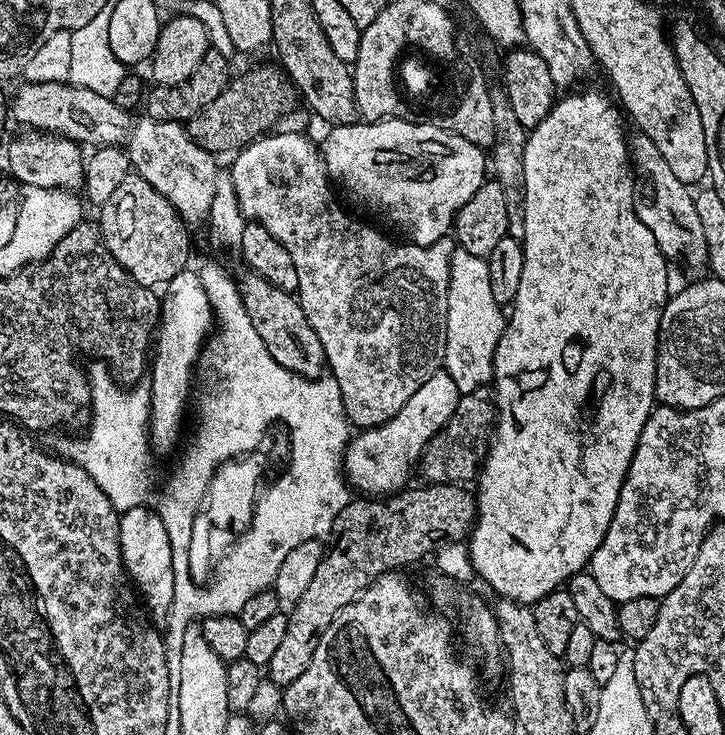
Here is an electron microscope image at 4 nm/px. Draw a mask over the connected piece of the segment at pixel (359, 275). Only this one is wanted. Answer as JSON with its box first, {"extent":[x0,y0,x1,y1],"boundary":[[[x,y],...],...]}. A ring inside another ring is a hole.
{"extent":[230,130,454,430],"boundary":[[[279,130],[261,136],[259,140],[247,144],[246,147],[235,153],[233,160],[236,161],[232,164],[230,177],[234,190],[237,192],[241,214],[249,221],[260,223],[275,240],[282,242],[282,246],[286,246],[286,250],[294,262],[294,270],[298,274],[298,299],[310,326],[314,326],[314,334],[318,334],[324,347],[324,358],[330,369],[331,379],[336,381],[338,390],[342,394],[347,423],[353,424],[357,430],[377,428],[390,418],[394,418],[394,414],[398,414],[398,410],[402,410],[402,406],[406,406],[406,402],[410,402],[414,390],[418,390],[418,386],[422,386],[422,382],[426,382],[426,378],[430,378],[441,367],[444,359],[444,343],[446,342],[448,271],[450,270],[454,244],[448,238],[434,242],[430,246],[418,246],[411,242],[395,244],[390,237],[383,236],[378,229],[371,228],[370,225],[363,224],[360,220],[355,220],[336,201],[336,196],[332,193],[333,185],[330,183],[329,174],[324,169],[324,157],[320,155],[319,147],[315,143],[312,145],[306,137],[304,132],[281,132]]]}

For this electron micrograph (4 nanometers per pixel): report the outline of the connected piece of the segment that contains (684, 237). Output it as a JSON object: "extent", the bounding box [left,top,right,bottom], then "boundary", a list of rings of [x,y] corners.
{"extent":[628,131,708,268],"boundary":[[[637,131],[636,136],[629,135],[628,155],[635,175],[652,183],[652,189],[648,197],[641,199],[636,206],[636,213],[642,222],[654,234],[654,242],[662,250],[664,259],[669,262],[679,262],[681,265],[692,268],[704,268],[708,263],[708,251],[706,250],[706,234],[702,234],[702,222],[698,219],[696,209],[696,197],[689,185],[674,178],[674,170],[662,158],[658,146],[646,138],[646,134]]]}

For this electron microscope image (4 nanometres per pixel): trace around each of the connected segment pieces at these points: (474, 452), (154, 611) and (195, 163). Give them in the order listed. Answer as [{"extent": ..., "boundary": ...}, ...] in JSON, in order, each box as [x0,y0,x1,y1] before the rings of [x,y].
[{"extent":[418,387,496,485],"boundary":[[[487,387],[479,388],[473,392],[466,392],[461,395],[458,406],[454,406],[454,414],[450,414],[450,418],[446,422],[446,426],[442,426],[442,430],[438,430],[438,434],[434,434],[434,438],[424,448],[424,452],[420,455],[420,463],[418,465],[418,476],[420,472],[421,481],[428,484],[458,484],[463,485],[464,480],[468,480],[479,473],[484,457],[488,455],[488,449],[494,439],[494,429],[496,426],[496,402],[493,393]]]},{"extent":[120,507,174,617],"boundary":[[[151,507],[125,508],[120,512],[120,549],[124,570],[134,585],[139,599],[153,617],[168,616],[174,602],[174,558],[170,534],[162,522],[159,511]]]},{"extent":[10,81,218,221],"boundary":[[[65,81],[37,84],[24,82],[21,85],[16,97],[11,97],[10,100],[11,119],[24,124],[20,126],[59,134],[81,146],[120,146],[128,136],[126,151],[135,175],[150,182],[150,186],[154,186],[158,194],[167,198],[185,221],[203,221],[209,215],[218,175],[217,157],[202,150],[202,146],[198,146],[194,138],[190,138],[183,123],[141,118],[136,128],[132,128],[132,120],[128,117],[131,115],[118,107],[113,97]]]}]

